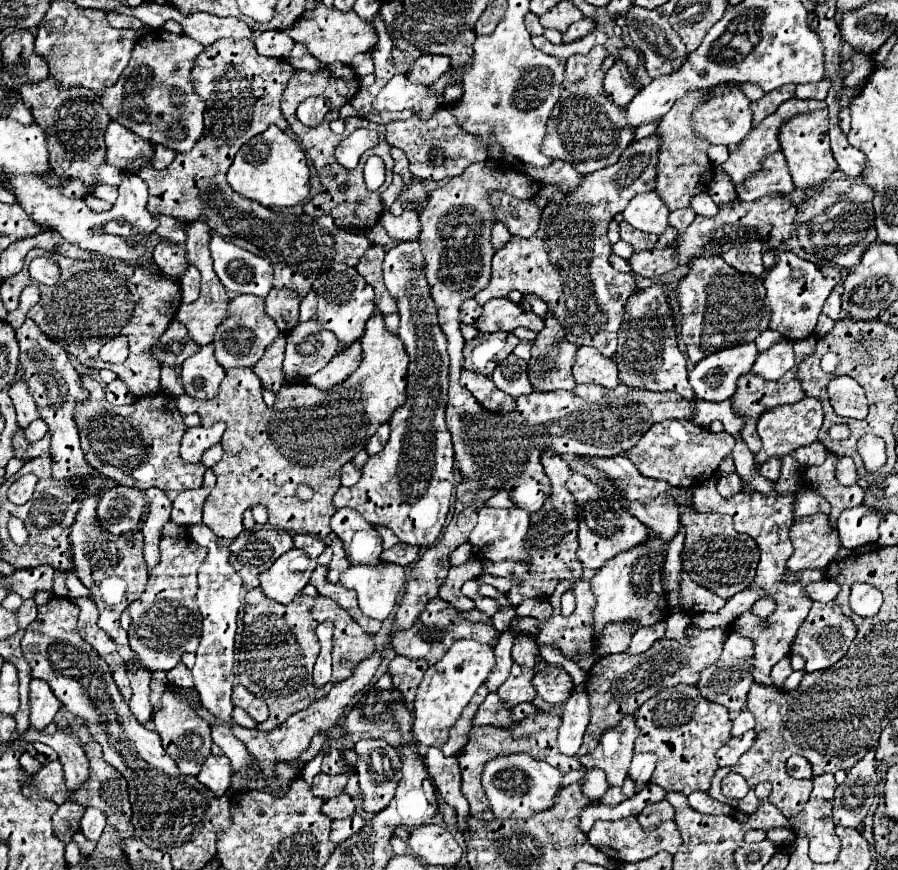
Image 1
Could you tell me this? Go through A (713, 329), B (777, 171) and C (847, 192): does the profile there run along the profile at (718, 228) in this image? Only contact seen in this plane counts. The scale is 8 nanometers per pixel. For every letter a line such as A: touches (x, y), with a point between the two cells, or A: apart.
A: touches (704, 256)
B: touches (760, 197)
C: touches (796, 210)

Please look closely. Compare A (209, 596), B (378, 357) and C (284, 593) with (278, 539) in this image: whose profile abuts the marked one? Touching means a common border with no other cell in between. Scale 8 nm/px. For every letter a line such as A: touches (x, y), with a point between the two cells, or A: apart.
A: touches (230, 560)
B: touches (232, 537)
C: touches (272, 565)

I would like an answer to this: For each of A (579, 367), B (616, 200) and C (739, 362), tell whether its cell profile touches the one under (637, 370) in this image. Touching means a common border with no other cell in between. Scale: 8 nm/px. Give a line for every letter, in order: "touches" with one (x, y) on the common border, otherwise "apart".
A: touches (617, 370)
B: touches (623, 314)
C: touches (691, 386)

